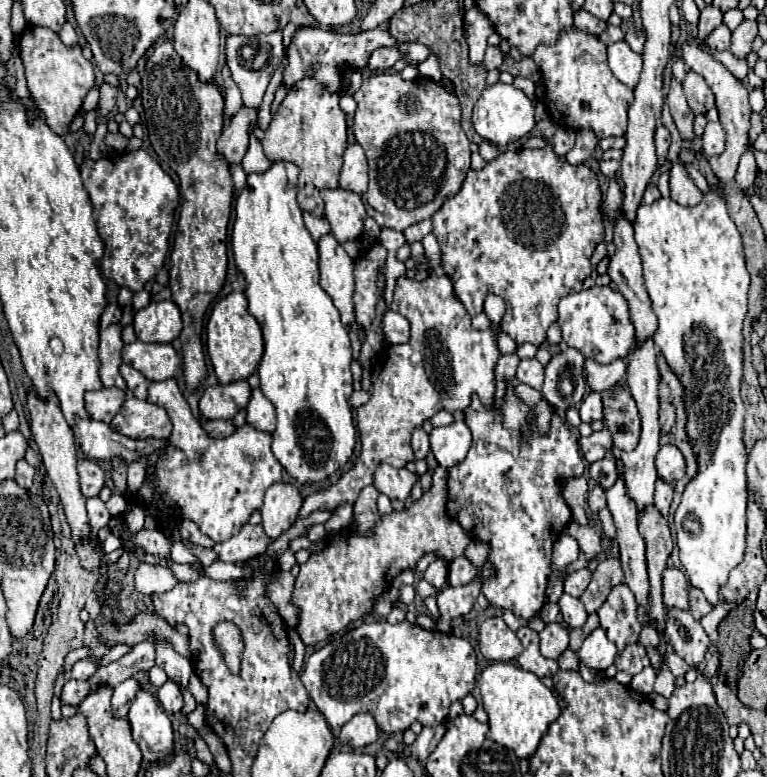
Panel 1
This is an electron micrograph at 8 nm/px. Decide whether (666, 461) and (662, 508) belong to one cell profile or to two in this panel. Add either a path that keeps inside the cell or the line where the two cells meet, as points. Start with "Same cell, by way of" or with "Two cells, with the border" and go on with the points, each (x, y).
Two cells, with the border (658, 479), (663, 480), (663, 482), (667, 482), (667, 484), (674, 485)

